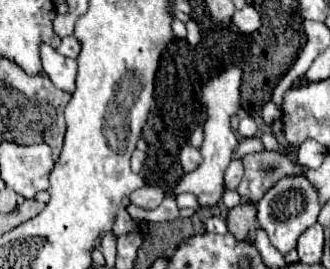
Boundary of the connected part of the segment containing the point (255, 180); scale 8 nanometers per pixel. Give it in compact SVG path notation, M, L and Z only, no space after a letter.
M280 151L250 153L242 161L246 173L238 187L238 193L244 201L252 201L252 203L256 203L276 181L280 181L280 177L300 173L292 157Z

